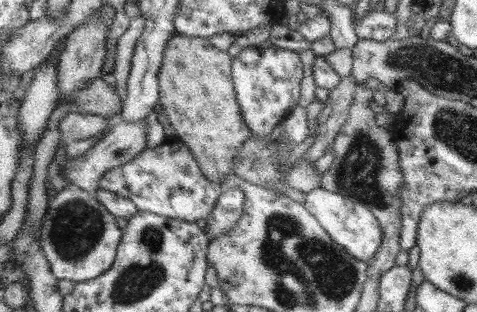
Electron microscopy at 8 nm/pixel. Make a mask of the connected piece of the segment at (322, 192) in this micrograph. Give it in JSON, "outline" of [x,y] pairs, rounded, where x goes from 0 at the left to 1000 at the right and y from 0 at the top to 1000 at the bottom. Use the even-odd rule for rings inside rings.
{"outline":[[[675,596],[639,622],[644,667],[677,715],[690,750],[753,833],[776,840],[803,788],[807,740],[795,696],[765,654],[744,647]]]}

